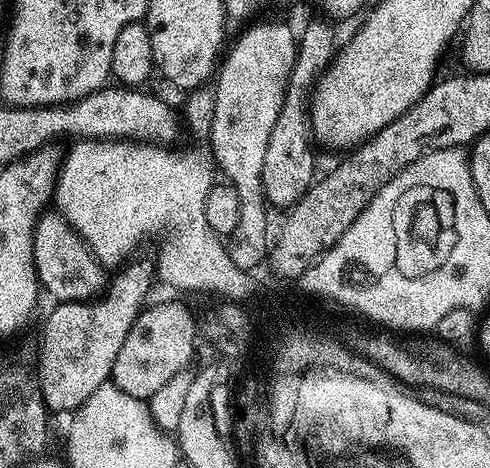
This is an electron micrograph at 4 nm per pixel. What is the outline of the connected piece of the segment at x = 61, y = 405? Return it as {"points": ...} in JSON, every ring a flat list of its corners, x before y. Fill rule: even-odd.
{"points":[[121,274,112,279,109,290,112,294,104,297,105,304,87,301,62,302,53,306,55,308,46,316,45,327,41,330,37,358,35,354,35,373,46,411,76,412,98,388,112,379,115,356,119,356,119,348,123,348,131,324,135,324,141,313,148,290,147,279]]}

